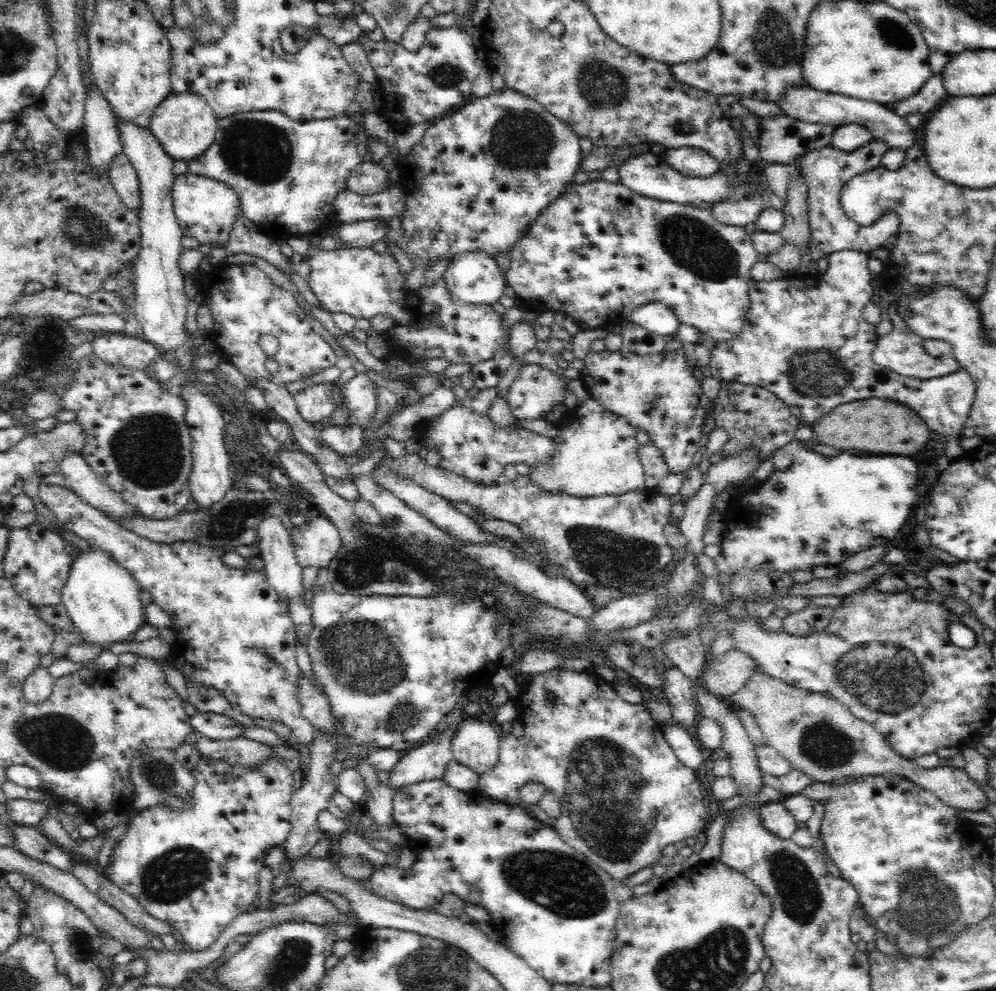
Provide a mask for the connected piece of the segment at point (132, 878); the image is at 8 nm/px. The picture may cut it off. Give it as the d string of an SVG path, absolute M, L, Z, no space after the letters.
M279 745L277 747L270 746L270 749L274 751L274 756L260 768L260 770L249 770L249 768L242 768L241 766L228 766L225 764L225 762L222 761L221 757L212 758L209 759L207 757L201 757L201 759L197 762L194 770L191 771L192 778L194 779L193 787L191 788L190 794L188 794L188 800L184 801L184 808L178 809L177 812L175 812L174 809L169 809L168 806L152 806L151 809L142 809L134 818L132 818L132 822L130 822L128 826L128 832L124 835L124 838L118 842L118 844L114 845L114 848L111 850L112 854L109 856L109 863L107 864L106 868L103 868L103 875L112 883L114 886L120 887L124 892L127 892L130 894L130 896L133 896L148 914L154 916L154 918L158 918L158 920L168 922L172 927L174 927L180 934L182 935L183 942L188 944L190 951L202 951L209 948L209 946L212 946L218 938L220 938L220 934L230 926L230 922L232 922L239 914L242 914L244 912L247 912L251 910L254 905L257 903L257 895L260 892L260 880L258 879L258 872L264 868L264 854L265 851L268 850L270 846L281 846L281 844L285 841L285 838L289 835L290 830L290 823L289 823L289 816L290 816L290 800L292 798L292 794L294 789L298 786L298 774L301 772L300 769L300 761L302 760L302 757L300 756L300 753L298 753L296 750L289 747L289 745Z

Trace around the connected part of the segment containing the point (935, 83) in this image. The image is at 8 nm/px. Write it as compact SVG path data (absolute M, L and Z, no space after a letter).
M932 76L920 90L912 97L894 104L894 113L905 119L911 114L929 115L935 111L940 104L943 104L948 97L945 88L942 85L942 77Z

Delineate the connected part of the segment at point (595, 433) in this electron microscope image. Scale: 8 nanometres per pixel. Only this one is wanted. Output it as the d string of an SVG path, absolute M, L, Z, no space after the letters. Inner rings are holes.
M596 399L584 401L582 408L574 412L572 422L562 422L564 434L555 438L556 451L552 458L531 468L528 474L533 484L540 485L544 492L566 493L577 497L620 495L628 491L646 490L645 472L638 458L640 444L636 440L636 427L624 416L605 409Z

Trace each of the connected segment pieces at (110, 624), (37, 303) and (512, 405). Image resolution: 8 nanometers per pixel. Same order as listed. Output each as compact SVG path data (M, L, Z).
M100 549L86 554L79 552L62 589L61 604L74 625L76 636L80 636L80 645L97 646L101 651L108 651L116 642L129 641L145 623L139 592L132 576L111 556Z
M44 289L28 296L16 296L12 308L20 315L28 316L56 316L66 321L87 316L88 301L85 296L68 292L64 289Z
M522 364L517 378L506 392L506 404L517 422L545 419L551 421L556 416L554 406L564 405L566 392L568 392L568 382L564 377L540 364Z

